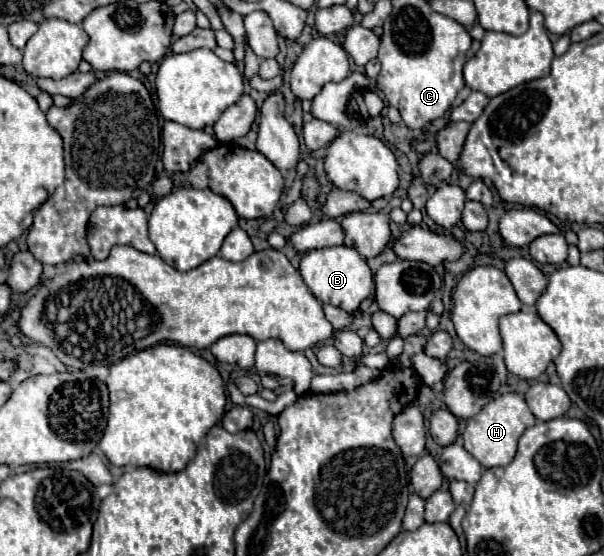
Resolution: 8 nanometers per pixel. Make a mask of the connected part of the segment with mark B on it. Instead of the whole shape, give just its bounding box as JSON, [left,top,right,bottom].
[299,246,373,312]

